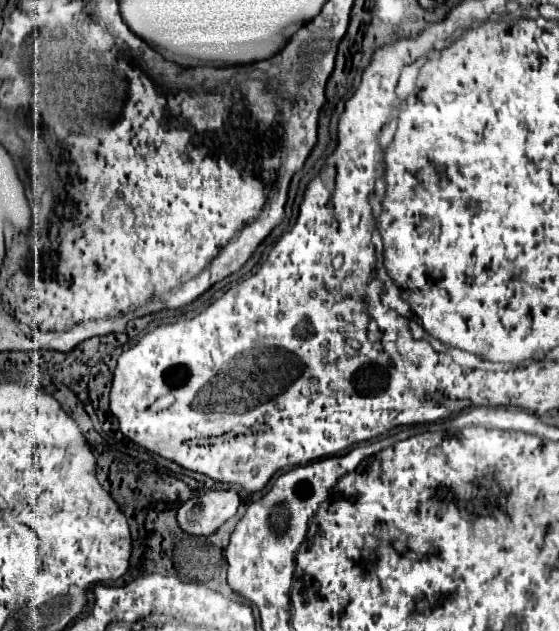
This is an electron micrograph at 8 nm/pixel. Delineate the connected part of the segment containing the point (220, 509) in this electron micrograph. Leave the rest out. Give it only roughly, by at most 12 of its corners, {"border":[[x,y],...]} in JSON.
{"border":[[208,490],[178,508],[178,526],[210,536],[236,514],[234,490]]}

